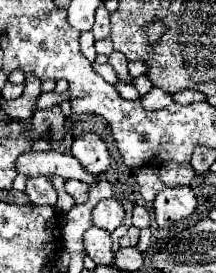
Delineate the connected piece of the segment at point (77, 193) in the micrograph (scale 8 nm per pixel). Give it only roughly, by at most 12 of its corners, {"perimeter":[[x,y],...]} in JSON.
{"perimeter":[[75,179],[65,181],[65,191],[73,197],[75,205],[87,201],[89,187]]}

